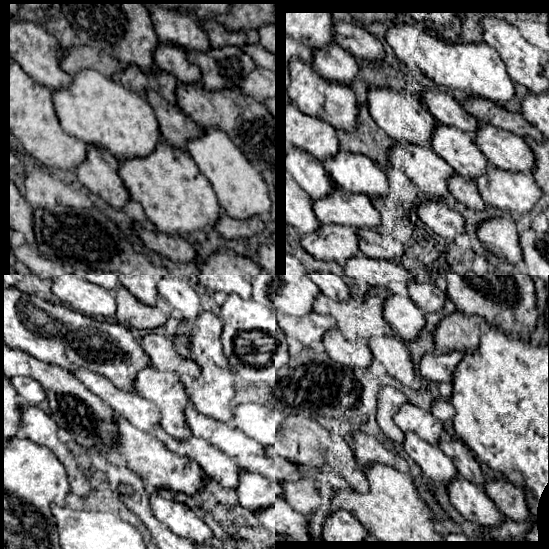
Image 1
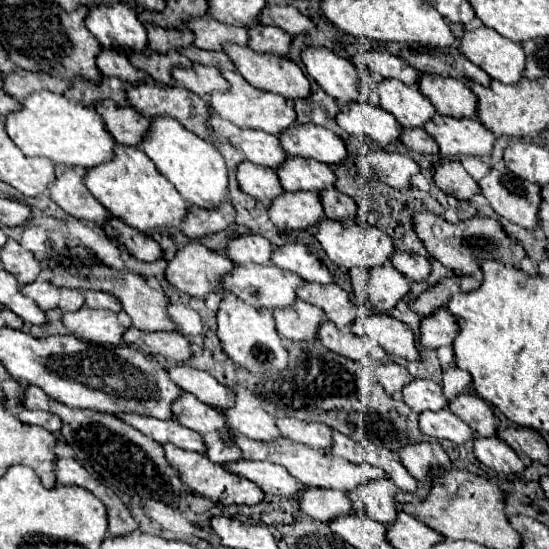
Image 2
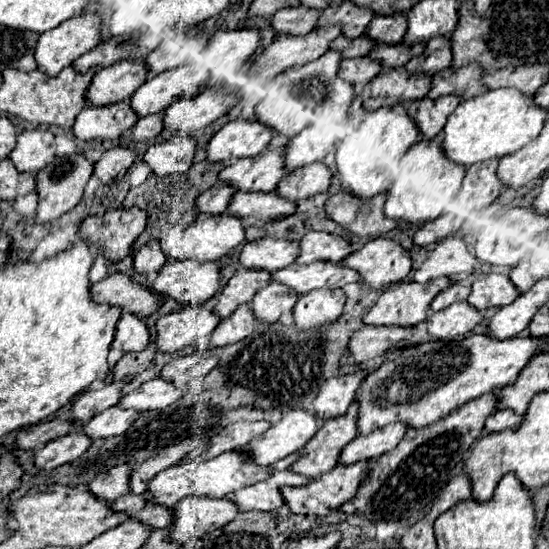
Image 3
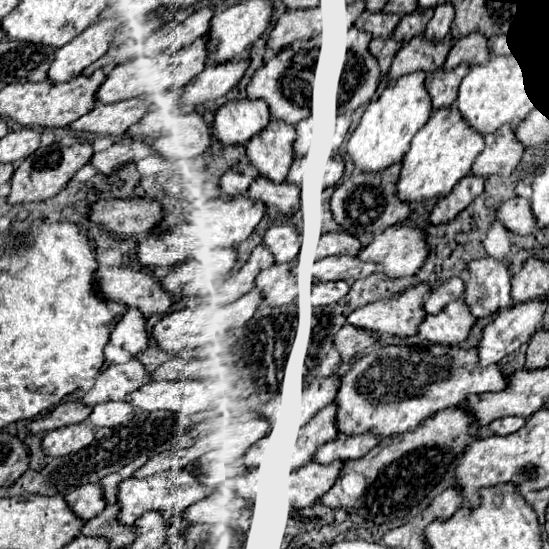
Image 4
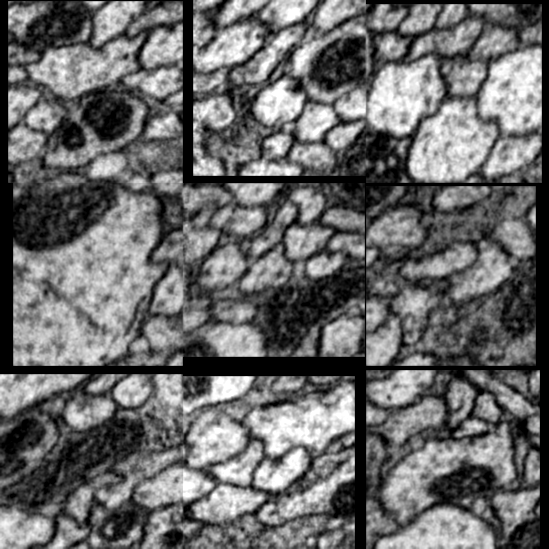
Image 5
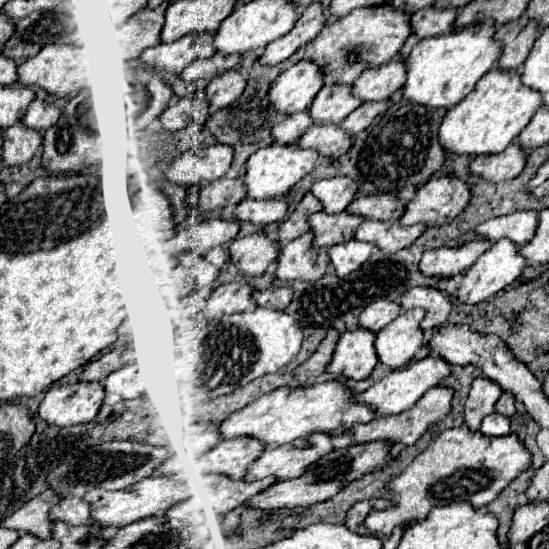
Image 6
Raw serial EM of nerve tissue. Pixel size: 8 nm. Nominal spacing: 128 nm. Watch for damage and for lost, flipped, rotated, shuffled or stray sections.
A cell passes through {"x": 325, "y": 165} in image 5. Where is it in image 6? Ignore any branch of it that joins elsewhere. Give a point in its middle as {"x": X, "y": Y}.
{"x": 331, "y": 140}

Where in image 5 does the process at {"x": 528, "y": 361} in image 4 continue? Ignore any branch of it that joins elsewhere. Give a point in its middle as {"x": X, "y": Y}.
{"x": 487, "y": 410}

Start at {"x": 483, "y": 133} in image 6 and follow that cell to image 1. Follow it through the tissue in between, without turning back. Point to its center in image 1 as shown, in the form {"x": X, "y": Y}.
{"x": 176, "y": 201}

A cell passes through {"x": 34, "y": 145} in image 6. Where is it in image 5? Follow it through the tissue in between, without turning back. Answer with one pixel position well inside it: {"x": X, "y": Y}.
{"x": 24, "y": 145}

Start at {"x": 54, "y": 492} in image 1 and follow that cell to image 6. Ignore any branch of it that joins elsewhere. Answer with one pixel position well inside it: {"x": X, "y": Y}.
{"x": 455, "y": 548}

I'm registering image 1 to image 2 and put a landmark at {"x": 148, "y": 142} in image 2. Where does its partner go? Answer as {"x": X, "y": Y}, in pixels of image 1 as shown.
{"x": 181, "y": 128}

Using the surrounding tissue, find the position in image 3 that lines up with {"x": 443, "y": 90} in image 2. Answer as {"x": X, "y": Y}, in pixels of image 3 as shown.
{"x": 105, "y": 90}

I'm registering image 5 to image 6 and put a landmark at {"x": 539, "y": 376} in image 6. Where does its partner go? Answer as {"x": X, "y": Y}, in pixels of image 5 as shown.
{"x": 511, "y": 393}

